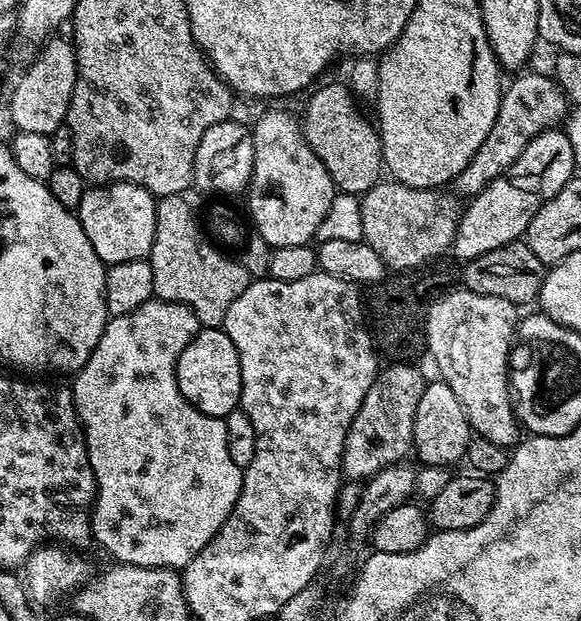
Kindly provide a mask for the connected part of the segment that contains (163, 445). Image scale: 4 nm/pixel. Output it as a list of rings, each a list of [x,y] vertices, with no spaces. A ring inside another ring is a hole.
[[[153,296],[146,304],[134,308],[134,312],[129,314],[118,314],[109,317],[104,325],[102,336],[90,352],[86,364],[81,370],[75,371],[74,379],[71,383],[72,395],[76,411],[80,417],[80,425],[84,427],[84,439],[88,449],[88,459],[90,468],[96,477],[96,501],[92,504],[92,536],[95,545],[104,546],[108,554],[113,554],[117,563],[125,566],[167,566],[169,568],[183,568],[210,544],[210,540],[222,528],[222,524],[230,516],[234,504],[240,495],[240,489],[244,483],[244,472],[241,466],[234,464],[230,460],[230,448],[226,448],[226,424],[224,419],[206,416],[198,412],[182,396],[178,388],[176,379],[176,361],[178,356],[182,356],[182,348],[194,340],[194,336],[201,330],[198,316],[186,304],[181,302],[163,302],[161,298]]]

